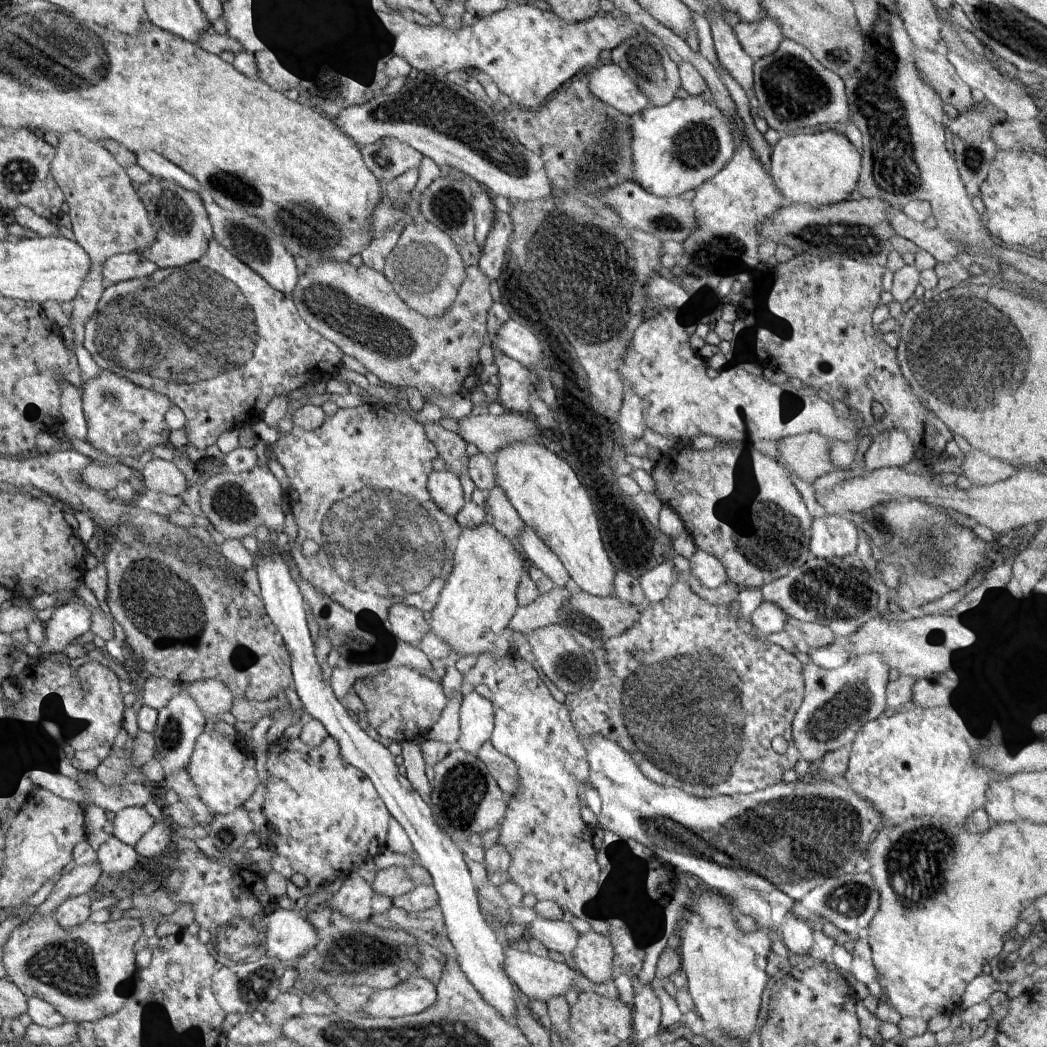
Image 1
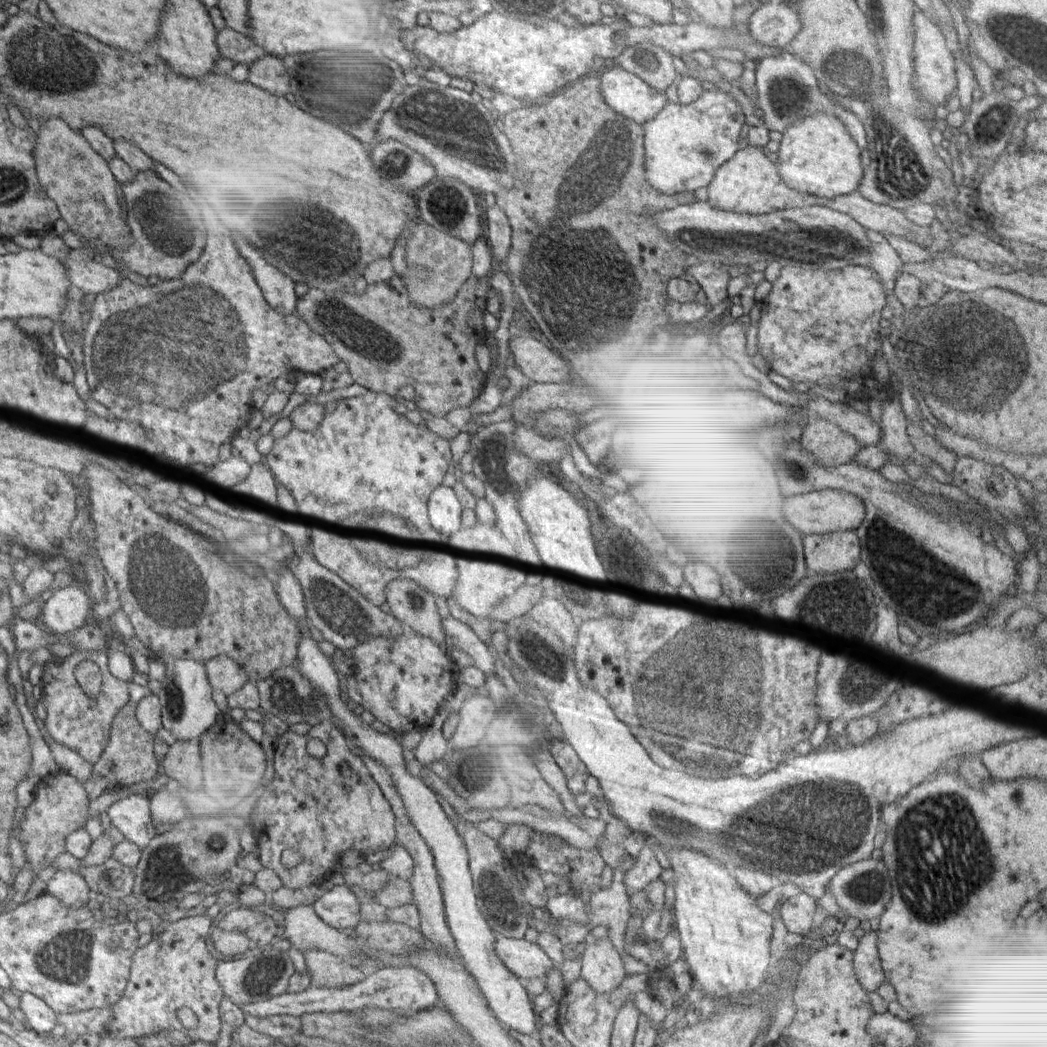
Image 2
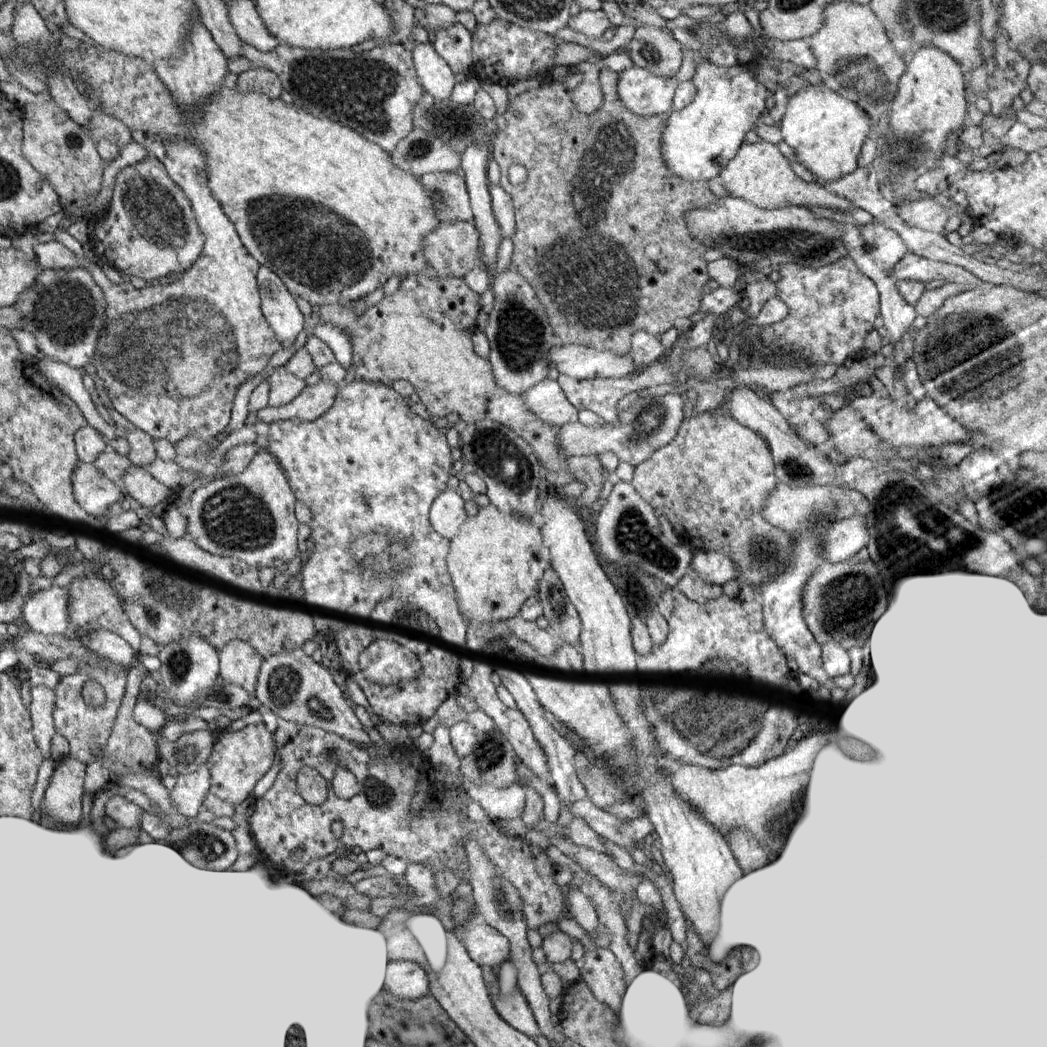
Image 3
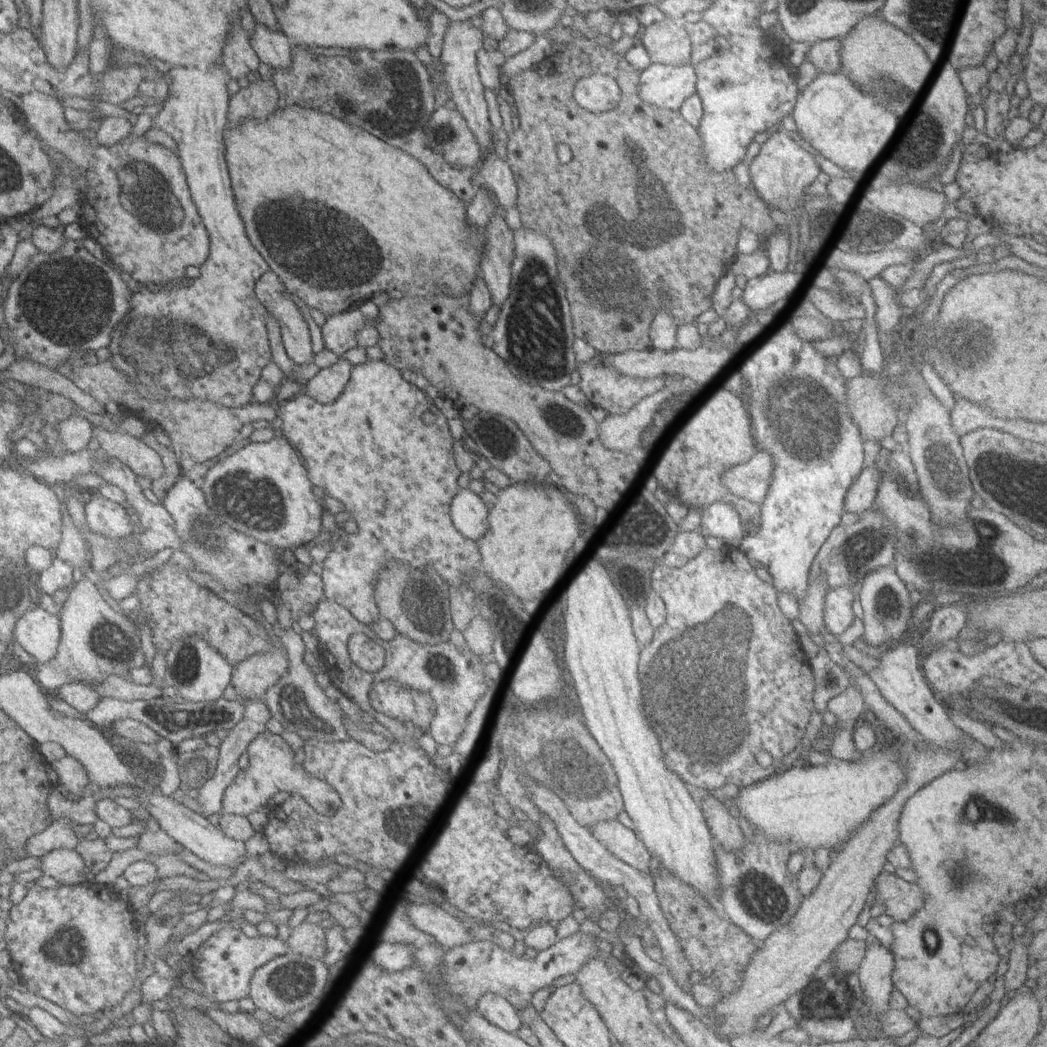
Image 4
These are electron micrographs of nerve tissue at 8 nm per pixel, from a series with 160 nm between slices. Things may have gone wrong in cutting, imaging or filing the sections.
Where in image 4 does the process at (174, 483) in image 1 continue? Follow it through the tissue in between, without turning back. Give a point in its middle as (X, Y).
(127, 447)

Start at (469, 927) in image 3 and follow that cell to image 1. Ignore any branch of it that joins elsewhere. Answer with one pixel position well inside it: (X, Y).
(536, 978)

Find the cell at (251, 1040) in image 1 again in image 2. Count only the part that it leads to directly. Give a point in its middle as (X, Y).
(279, 1027)

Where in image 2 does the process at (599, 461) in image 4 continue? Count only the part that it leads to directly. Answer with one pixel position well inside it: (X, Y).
(389, 343)

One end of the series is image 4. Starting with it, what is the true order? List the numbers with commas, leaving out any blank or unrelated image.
4, 3, 2, 1

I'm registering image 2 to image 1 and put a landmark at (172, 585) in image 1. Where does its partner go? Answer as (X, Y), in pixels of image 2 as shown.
(178, 565)

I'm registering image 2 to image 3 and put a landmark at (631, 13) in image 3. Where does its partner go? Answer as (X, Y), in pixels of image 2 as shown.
(631, 15)

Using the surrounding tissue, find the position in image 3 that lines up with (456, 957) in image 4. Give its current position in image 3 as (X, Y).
(479, 964)

